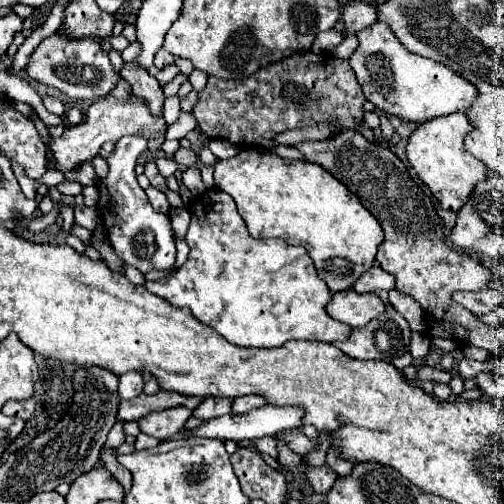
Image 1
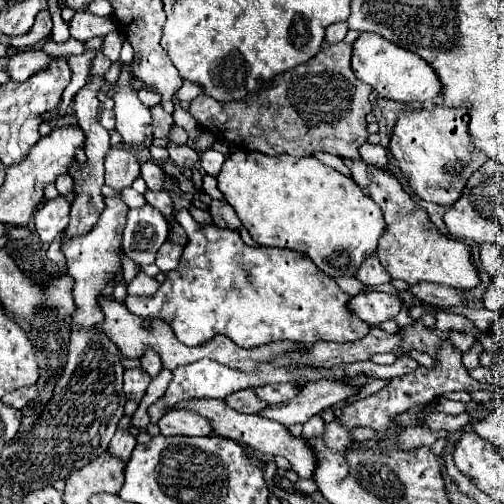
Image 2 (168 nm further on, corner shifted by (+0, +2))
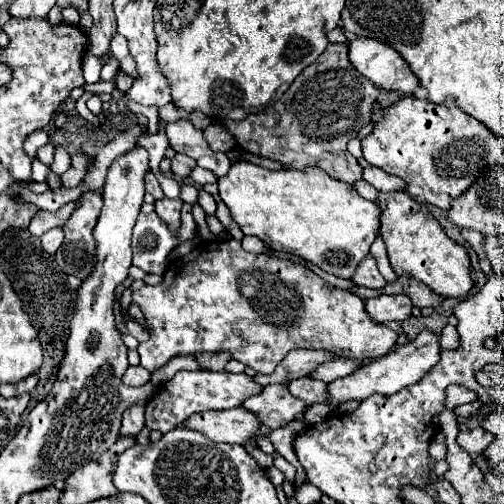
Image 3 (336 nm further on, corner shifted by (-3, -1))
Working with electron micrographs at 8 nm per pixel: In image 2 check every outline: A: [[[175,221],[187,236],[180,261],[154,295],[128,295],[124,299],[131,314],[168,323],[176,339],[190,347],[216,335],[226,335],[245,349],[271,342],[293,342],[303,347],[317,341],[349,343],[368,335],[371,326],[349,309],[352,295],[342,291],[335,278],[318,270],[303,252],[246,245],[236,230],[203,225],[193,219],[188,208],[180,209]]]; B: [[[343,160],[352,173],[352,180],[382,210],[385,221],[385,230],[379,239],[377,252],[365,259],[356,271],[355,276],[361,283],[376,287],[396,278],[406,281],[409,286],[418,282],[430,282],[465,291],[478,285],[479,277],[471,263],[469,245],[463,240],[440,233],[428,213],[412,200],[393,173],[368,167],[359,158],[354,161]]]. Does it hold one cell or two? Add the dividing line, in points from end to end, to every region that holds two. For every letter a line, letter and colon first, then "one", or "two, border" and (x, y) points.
A: one
B: two, border (376, 253), (377, 259), (383, 268), (393, 277)

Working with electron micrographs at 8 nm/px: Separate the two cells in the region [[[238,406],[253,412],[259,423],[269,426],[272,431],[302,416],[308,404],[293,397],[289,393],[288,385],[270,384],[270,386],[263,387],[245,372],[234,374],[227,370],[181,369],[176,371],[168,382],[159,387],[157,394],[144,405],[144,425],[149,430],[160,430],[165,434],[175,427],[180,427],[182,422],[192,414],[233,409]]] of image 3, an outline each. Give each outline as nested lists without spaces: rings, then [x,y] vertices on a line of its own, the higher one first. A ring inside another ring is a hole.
[[[206,369],[178,370],[168,382],[159,387],[157,394],[147,402],[144,412],[144,425],[149,430],[160,430],[163,434],[180,427],[192,414],[203,411],[219,411],[242,406],[246,398],[263,391],[262,384],[241,372],[214,371]]]
[[[283,384],[263,387],[260,394],[246,398],[242,405],[242,408],[255,414],[259,423],[269,426],[271,431],[302,416],[307,407],[306,402],[293,397],[288,385]]]

